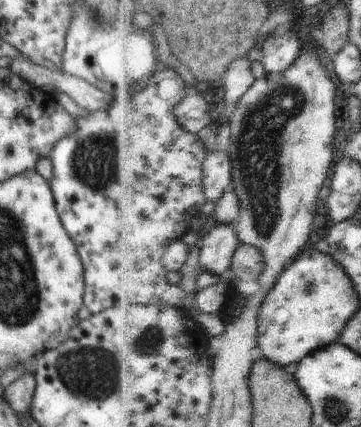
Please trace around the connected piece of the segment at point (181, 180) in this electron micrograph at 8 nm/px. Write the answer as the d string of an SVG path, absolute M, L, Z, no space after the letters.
M161 68L160 72L152 79L150 86L146 91L136 95L132 101L122 101L116 99L110 103L106 111L83 111L82 114L75 117L75 130L62 138L50 152L50 160L53 167L53 178L49 181L53 196L55 199L55 208L60 216L62 225L66 228L68 235L77 245L83 268L85 292L83 295L83 304L88 307L90 313L96 314L105 311L113 306L146 305L156 306L159 304L172 304L173 307L189 309L196 313L196 295L197 292L186 293L182 287L170 285L168 281L168 270L165 265L166 253L170 250L176 241L183 239L190 231L194 219L200 215L204 205L208 203L205 187L205 164L209 159L209 152L202 135L188 132L174 115L174 109L186 99L186 81L184 77L174 71L174 69Z

